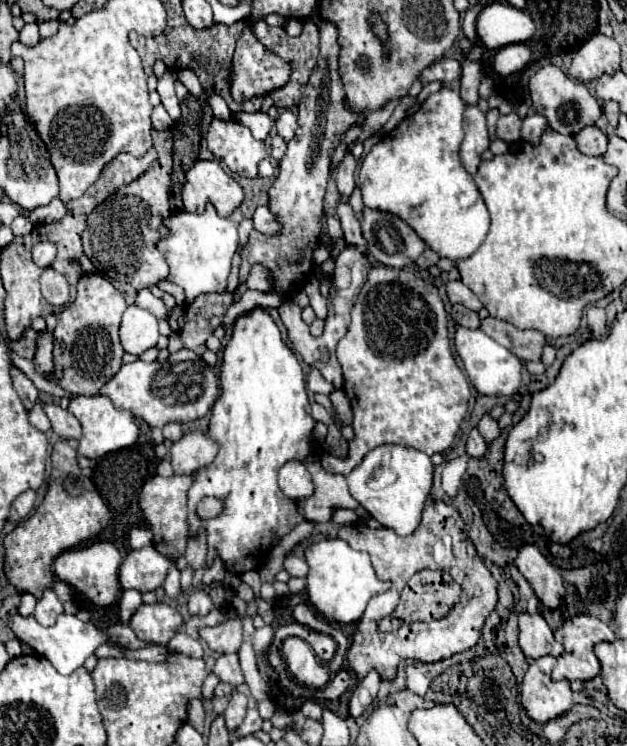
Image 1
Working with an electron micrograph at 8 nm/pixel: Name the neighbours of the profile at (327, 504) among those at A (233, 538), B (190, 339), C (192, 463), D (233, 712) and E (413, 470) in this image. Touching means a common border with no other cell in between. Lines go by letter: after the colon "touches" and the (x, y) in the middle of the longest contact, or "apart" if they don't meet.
A: touches (299, 512)
B: apart
C: apart
D: apart
E: touches (350, 492)

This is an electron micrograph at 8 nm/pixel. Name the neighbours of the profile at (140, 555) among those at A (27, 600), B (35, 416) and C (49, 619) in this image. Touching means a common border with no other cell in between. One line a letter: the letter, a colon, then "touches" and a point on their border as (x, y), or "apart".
A: apart
B: apart
C: apart

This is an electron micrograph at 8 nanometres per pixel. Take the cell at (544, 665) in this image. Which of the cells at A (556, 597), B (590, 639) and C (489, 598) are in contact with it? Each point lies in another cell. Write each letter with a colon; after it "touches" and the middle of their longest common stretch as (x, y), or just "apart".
A: apart
B: touches (559, 679)
C: apart

